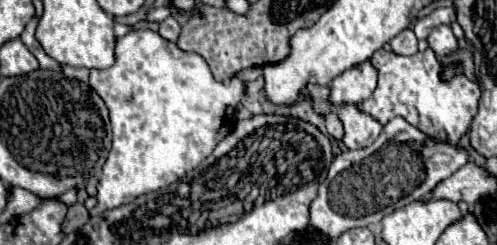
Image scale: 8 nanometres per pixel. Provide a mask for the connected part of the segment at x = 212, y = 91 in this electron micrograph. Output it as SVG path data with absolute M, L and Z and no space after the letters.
M128 31L116 41L114 65L108 69L90 69L90 87L106 103L112 123L112 149L102 167L98 181L98 207L92 215L128 205L136 197L158 191L180 181L188 171L196 169L214 147L230 133L236 105L244 95L244 83L224 85L210 73L206 59L198 53L182 51L174 43L162 39L156 31Z

